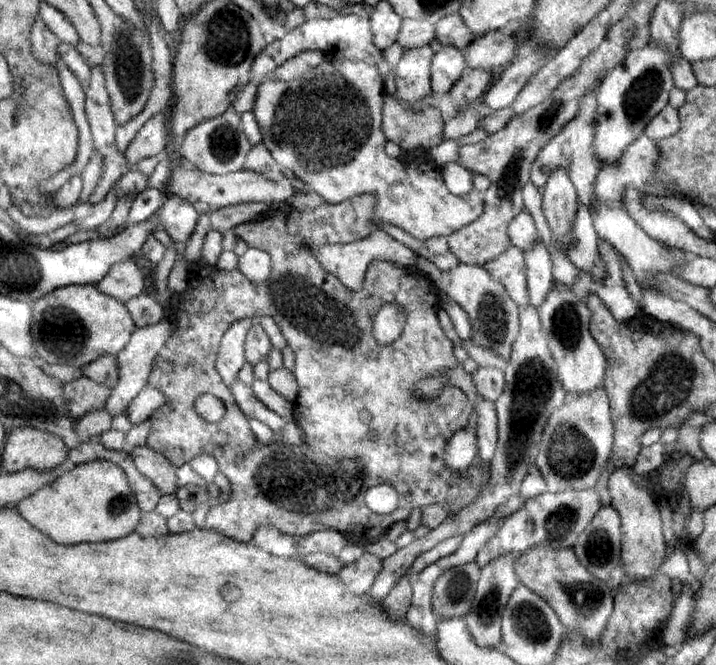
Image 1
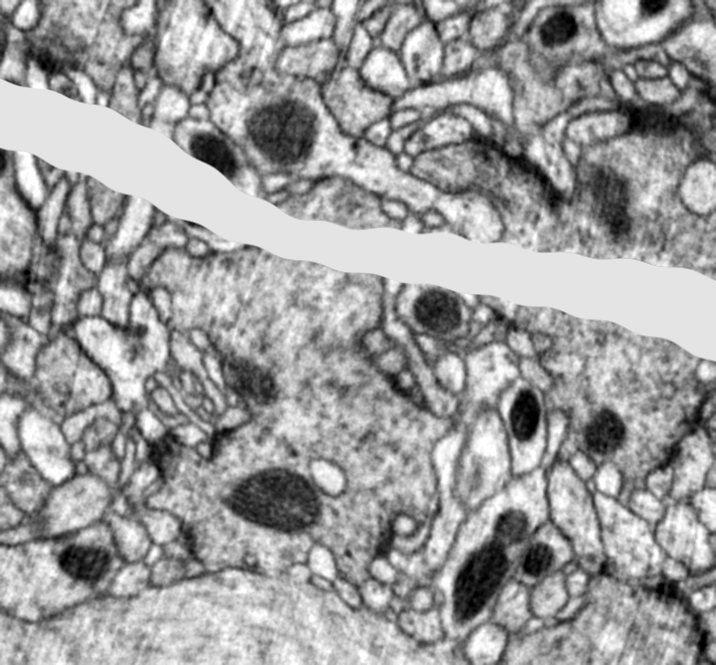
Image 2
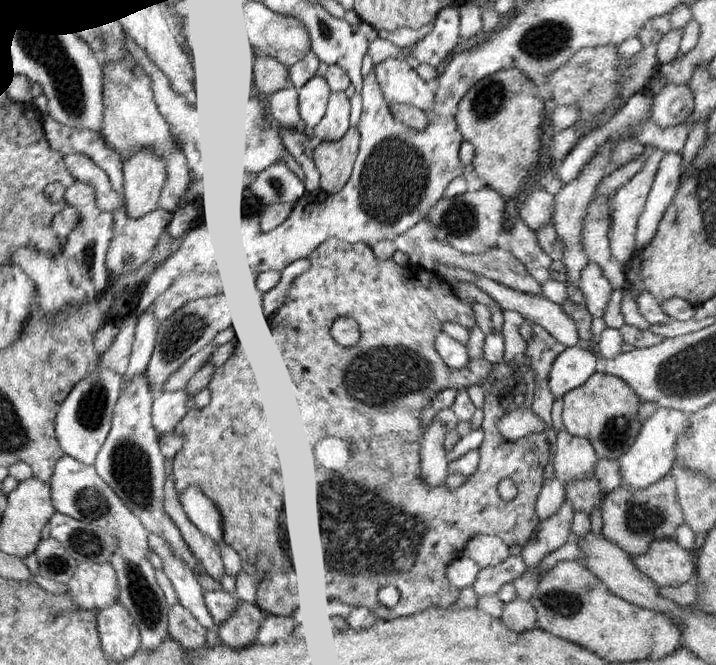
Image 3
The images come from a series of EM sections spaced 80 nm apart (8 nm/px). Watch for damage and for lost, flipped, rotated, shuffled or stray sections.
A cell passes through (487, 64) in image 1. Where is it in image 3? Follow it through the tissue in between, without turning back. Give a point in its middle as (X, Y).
(269, 76)

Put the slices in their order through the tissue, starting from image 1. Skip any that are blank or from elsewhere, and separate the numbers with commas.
1, 3, 2

